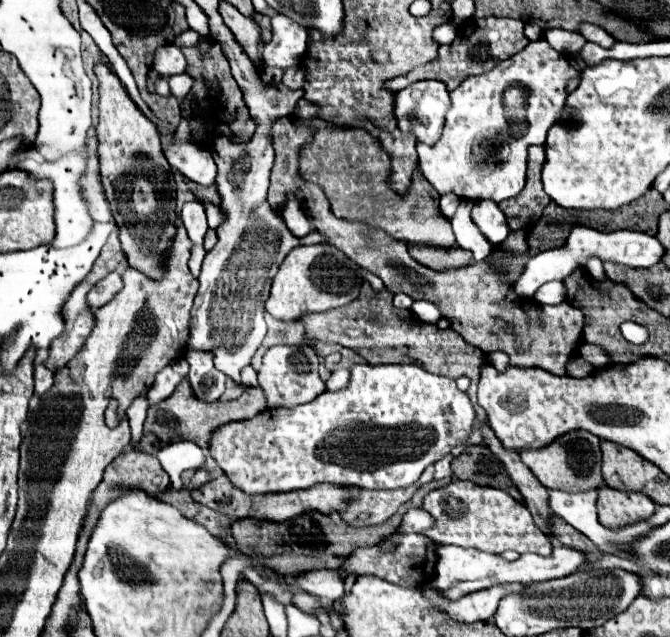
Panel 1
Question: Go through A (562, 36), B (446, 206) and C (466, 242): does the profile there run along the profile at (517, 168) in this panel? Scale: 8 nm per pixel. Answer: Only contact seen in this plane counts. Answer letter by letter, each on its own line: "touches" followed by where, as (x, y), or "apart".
A: touches (553, 47)
B: touches (453, 193)
C: touches (468, 200)

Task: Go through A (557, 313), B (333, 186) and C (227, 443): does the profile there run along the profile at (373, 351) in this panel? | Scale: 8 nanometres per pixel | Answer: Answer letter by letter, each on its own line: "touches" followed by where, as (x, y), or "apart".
A: touches (467, 341)
B: apart
C: touches (415, 365)

